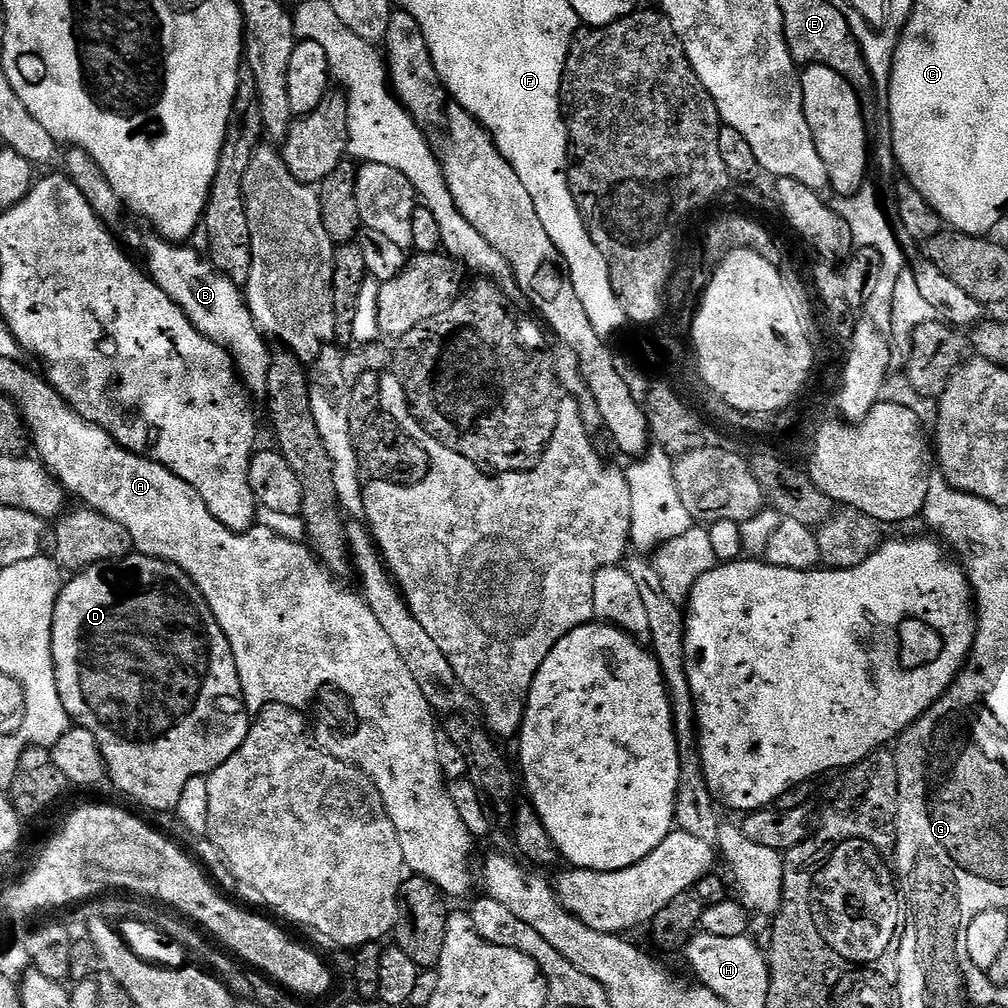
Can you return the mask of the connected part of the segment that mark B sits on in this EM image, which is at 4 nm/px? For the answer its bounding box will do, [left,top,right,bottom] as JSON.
[140,230,274,398]

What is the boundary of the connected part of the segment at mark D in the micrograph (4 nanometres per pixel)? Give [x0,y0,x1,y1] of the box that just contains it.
[52,554,250,813]

